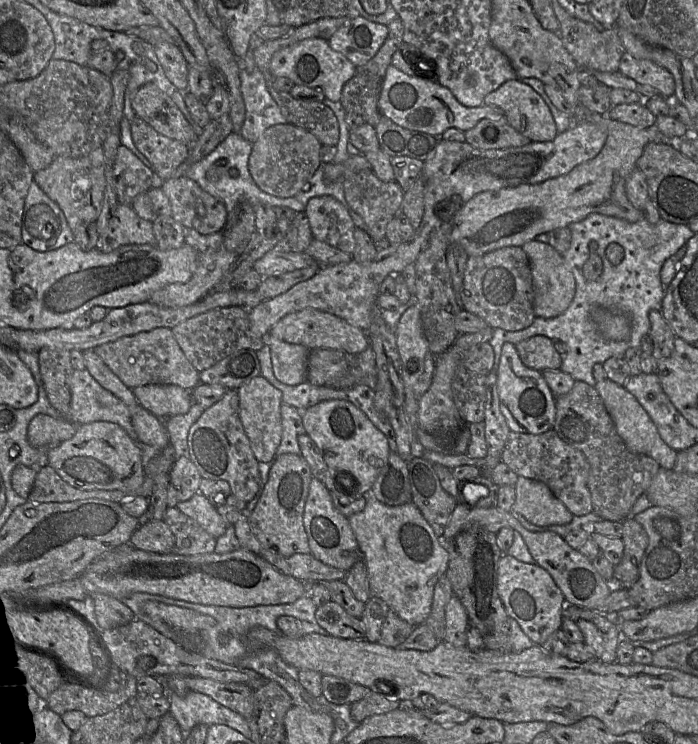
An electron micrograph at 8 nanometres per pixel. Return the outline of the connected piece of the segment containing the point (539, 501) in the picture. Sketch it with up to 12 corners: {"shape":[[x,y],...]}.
{"shape":[[518,476],[510,512],[536,526],[574,517],[542,481]]}

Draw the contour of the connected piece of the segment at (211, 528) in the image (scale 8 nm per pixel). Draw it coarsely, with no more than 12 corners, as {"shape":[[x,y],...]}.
{"shape":[[200,492],[176,508],[216,539],[228,528],[217,507]]}

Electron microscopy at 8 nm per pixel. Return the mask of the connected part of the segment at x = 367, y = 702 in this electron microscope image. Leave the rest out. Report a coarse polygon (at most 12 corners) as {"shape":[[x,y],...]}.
{"shape":[[382,683],[381,691],[369,690],[351,704],[358,723],[372,715],[390,712],[401,702],[385,697],[394,693]]}

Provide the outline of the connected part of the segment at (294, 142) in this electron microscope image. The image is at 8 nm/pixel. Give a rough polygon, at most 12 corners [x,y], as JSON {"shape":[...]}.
{"shape":[[292,124],[253,143],[256,185],[295,197],[322,165],[322,144]]}

